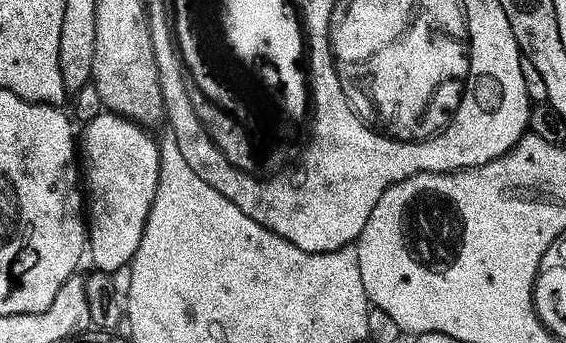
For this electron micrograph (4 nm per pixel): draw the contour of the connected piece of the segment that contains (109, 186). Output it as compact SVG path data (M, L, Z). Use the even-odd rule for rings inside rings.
M101 114L94 122L90 122L86 126L88 132L88 168L86 164L86 220L90 227L87 229L88 239L90 241L90 252L96 255L95 271L107 272L109 274L117 274L131 265L133 258L136 256L136 248L142 246L142 234L144 233L144 223L150 218L150 210L152 209L152 200L158 194L158 178L160 177L160 144L154 142L146 134L143 127L137 126L127 119L123 119L118 115Z

